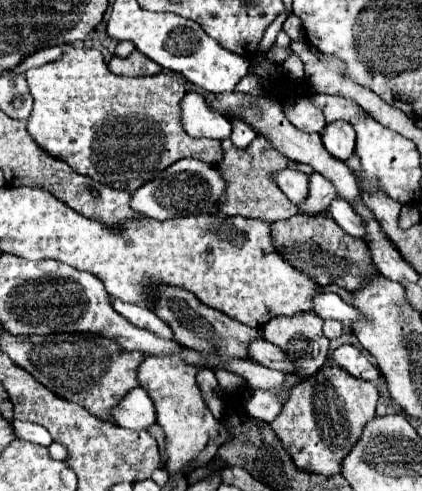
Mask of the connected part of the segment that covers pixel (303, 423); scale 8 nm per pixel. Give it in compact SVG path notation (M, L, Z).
M326 361L316 375L294 385L290 403L270 423L284 449L290 453L298 469L336 475L340 473L340 461L358 441L364 425L376 415L378 389L370 381L350 377L334 361Z

